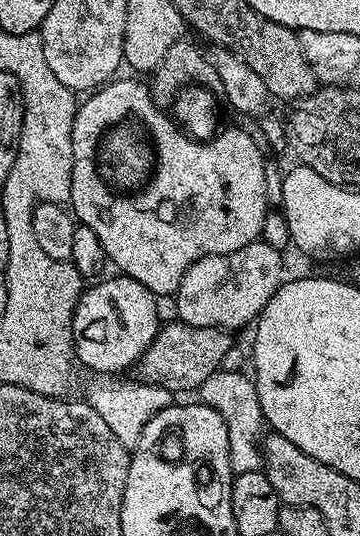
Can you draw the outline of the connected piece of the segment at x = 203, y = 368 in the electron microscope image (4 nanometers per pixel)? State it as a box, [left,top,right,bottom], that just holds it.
[135,321,234,393]

